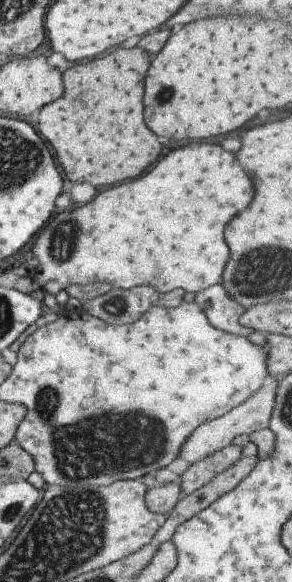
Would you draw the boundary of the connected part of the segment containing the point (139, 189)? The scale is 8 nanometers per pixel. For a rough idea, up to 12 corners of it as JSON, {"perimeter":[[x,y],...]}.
{"perimeter":[[195,142],[61,212],[30,269],[65,291],[194,293],[253,186]]}

